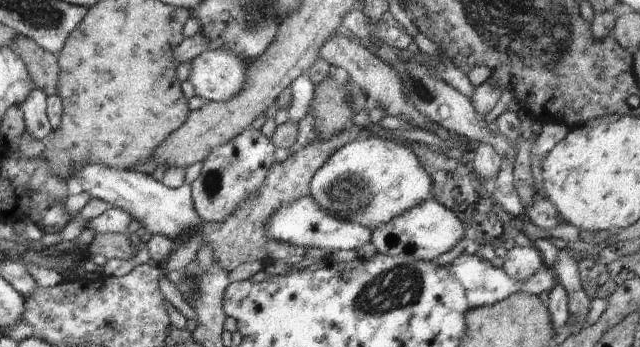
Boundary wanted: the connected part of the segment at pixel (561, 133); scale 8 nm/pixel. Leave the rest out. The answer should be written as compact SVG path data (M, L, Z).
M547 123L543 125L542 133L535 139L531 147L532 173L535 179L535 188L539 196L547 198L544 191L544 178L542 177L542 161L552 149L566 138L570 132L564 125Z

